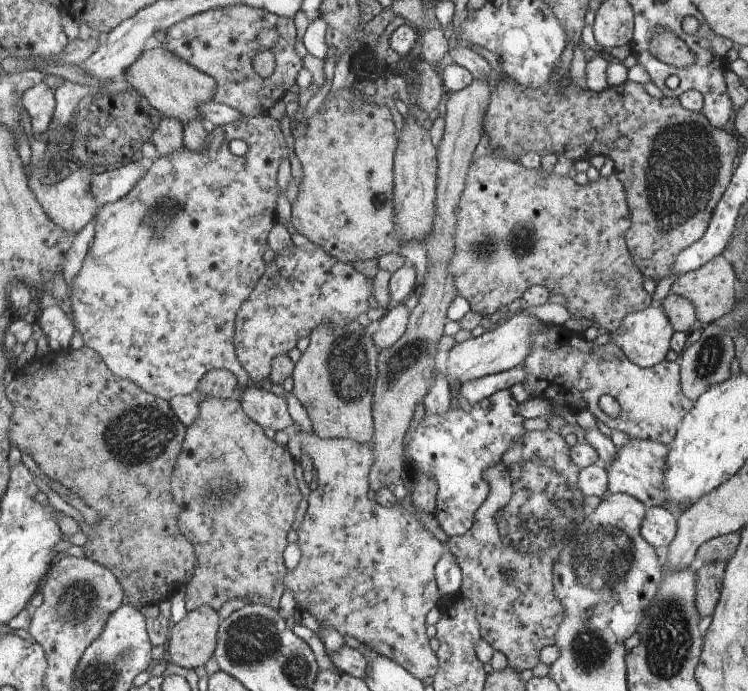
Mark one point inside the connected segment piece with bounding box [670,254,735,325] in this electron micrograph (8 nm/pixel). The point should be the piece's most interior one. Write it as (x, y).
(709, 288)

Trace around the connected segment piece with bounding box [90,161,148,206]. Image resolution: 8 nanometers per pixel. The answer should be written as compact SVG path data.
M129 163L109 171L96 169L90 178L90 191L99 206L117 202L127 196L128 192L132 192L137 181L147 170L147 163Z

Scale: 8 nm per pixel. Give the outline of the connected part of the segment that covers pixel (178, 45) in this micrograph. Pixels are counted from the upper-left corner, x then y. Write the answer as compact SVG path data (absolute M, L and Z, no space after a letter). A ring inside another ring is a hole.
M249 5L199 13L173 25L164 35L167 40L163 41L163 46L217 81L217 94L213 101L230 106L243 116L256 117L271 110L273 104L295 86L297 76L303 70L302 56L297 52L295 20ZM265 29L277 30L279 33L277 44L269 50L275 58L275 69L267 79L259 77L253 66L253 58L263 49L258 43L258 34Z

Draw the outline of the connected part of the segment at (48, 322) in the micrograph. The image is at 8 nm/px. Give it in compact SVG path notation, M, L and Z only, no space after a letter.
M52 306L41 310L38 321L47 336L51 352L63 353L70 348L76 326L73 326L75 322L65 314L63 306Z

